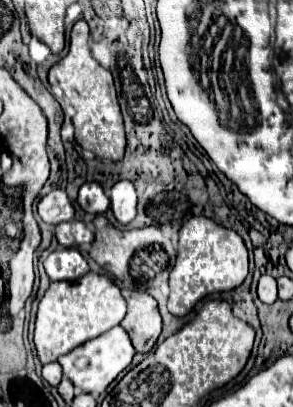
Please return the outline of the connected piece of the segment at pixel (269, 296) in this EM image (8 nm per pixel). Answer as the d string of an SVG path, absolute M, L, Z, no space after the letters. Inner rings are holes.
M261 276L259 286L257 286L259 300L263 304L273 304L277 300L277 282L273 276Z

